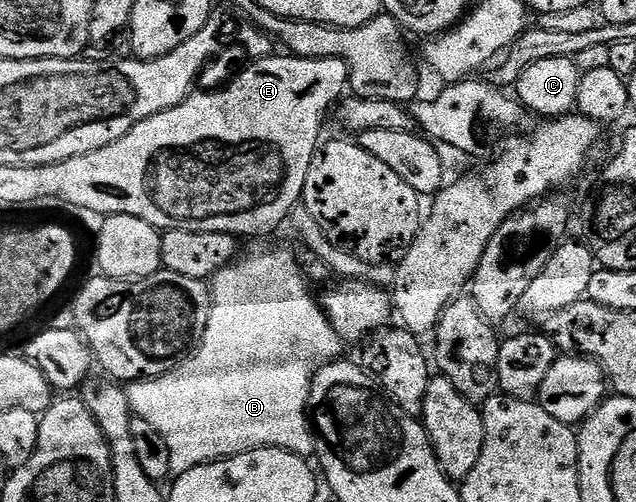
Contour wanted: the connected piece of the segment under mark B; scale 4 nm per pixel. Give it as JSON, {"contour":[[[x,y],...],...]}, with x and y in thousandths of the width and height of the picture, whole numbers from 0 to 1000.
{"contour":[[[454,496],[440,498],[445,500],[425,500],[420,508],[393,508],[388,516],[376,514],[358,526],[352,538],[341,540],[330,572],[327,655],[321,655],[316,683],[305,693],[297,711],[288,715],[264,743],[247,747],[244,755],[217,755],[197,773],[195,795],[203,817],[206,811],[206,821],[211,827],[226,831],[226,839],[234,839],[256,867],[258,878],[264,878],[264,904],[270,910],[270,940],[275,948],[289,944],[296,934],[308,934],[322,922],[336,922],[343,914],[357,914],[365,906],[384,902],[387,896],[401,896],[404,890],[439,890],[476,910],[495,904],[497,869],[484,833],[487,769],[494,757],[494,745],[511,723],[522,723],[528,715],[539,713],[541,679],[531,669],[528,655],[506,622],[505,602],[497,594],[497,588],[487,582],[491,578],[489,566],[483,562],[472,534],[467,532],[459,500]]]}

